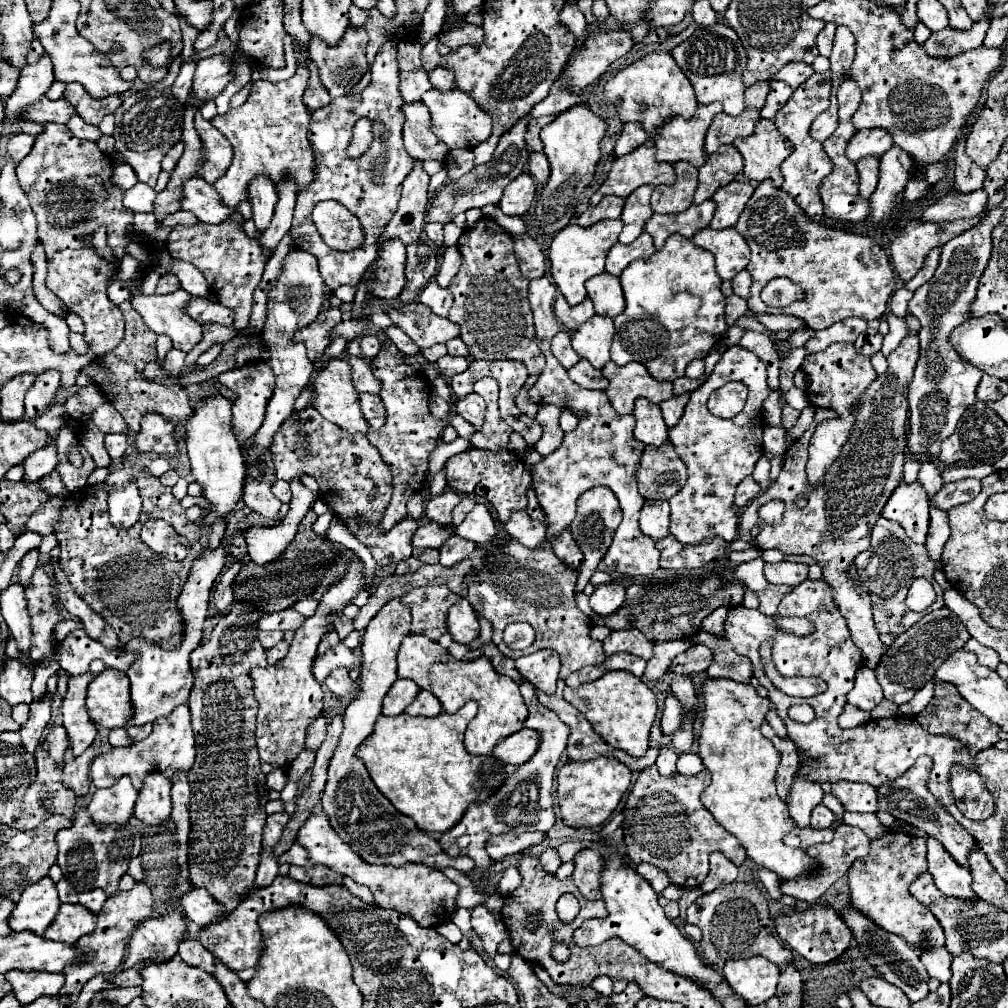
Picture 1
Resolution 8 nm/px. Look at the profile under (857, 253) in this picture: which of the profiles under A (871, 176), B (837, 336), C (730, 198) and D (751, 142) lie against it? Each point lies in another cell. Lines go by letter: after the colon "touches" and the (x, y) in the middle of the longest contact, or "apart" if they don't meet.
A: apart
B: touches (842, 320)
C: touches (744, 207)
D: touches (771, 182)

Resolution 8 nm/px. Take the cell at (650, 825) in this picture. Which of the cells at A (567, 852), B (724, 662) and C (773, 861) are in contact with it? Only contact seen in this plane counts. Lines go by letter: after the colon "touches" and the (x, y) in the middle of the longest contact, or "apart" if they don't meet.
A: apart
B: apart
C: touches (715, 818)

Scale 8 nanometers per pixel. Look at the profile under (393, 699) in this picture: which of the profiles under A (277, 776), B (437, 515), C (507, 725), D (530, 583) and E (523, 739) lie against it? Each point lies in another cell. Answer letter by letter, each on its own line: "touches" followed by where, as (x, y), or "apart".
A: apart
B: apart
C: touches (412, 679)
D: apart
E: apart

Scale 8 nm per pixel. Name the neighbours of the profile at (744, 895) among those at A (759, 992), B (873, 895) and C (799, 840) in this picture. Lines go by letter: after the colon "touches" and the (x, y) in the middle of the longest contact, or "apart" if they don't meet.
A: touches (749, 958)
B: apart
C: apart

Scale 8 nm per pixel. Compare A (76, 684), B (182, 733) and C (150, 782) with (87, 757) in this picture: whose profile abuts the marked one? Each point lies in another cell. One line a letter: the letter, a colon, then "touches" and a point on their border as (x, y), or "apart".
A: touches (81, 753)
B: touches (89, 769)
C: apart

